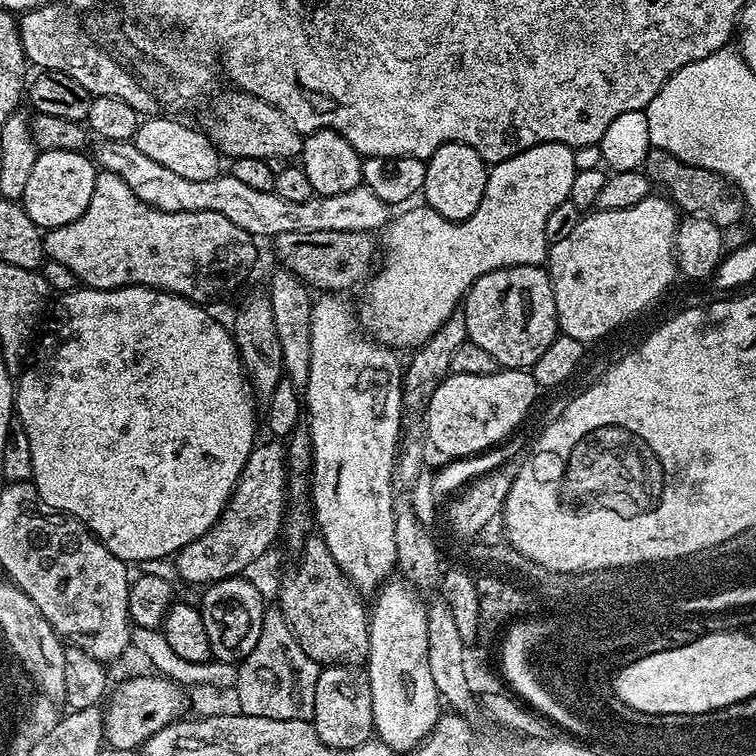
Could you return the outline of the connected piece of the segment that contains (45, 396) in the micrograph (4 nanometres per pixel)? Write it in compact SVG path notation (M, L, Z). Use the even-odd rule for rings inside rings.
M142 284L110 290L80 286L63 293L59 300L60 345L49 356L42 357L33 368L25 367L19 373L14 388L14 412L26 430L26 438L30 438L30 458L34 458L31 483L35 484L38 494L51 508L59 508L76 517L118 559L133 562L132 560L160 560L163 556L175 557L182 546L194 542L206 534L206 530L215 526L258 443L257 401L244 365L240 363L236 342L232 339L231 331L225 325L223 328L207 312L209 309L205 305L176 296L173 292L145 288Z

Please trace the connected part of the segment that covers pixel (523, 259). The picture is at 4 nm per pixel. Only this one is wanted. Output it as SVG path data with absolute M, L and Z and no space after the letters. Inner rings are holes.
M539 144L514 154L514 158L491 165L482 202L478 210L465 220L444 220L442 214L427 206L405 207L401 211L405 212L397 220L389 219L382 228L384 244L389 248L388 257L380 269L375 269L376 277L374 272L367 281L368 297L360 312L358 308L362 324L364 319L365 326L376 331L375 339L393 350L421 346L461 307L472 283L482 274L510 266L543 265L550 247L546 238L546 222L554 206L569 199L570 186L574 186L578 171L572 153L573 149L564 144Z

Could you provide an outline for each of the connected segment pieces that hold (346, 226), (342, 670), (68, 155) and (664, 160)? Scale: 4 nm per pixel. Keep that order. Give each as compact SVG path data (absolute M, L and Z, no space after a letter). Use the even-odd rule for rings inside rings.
M100 140L97 143L94 160L103 171L118 174L140 200L163 212L213 212L222 214L242 226L253 238L268 236L275 238L278 234L291 232L313 232L314 230L338 230L339 232L368 232L372 227L383 225L389 219L389 205L374 194L374 190L363 186L350 190L346 194L315 194L306 202L286 202L278 198L276 192L253 190L231 174L221 174L207 182L190 182L190 178L181 178L174 170L166 170L154 158L146 158L142 150L131 140Z
M349 664L323 667L316 684L315 712L312 723L319 740L332 749L353 749L364 745L374 734L373 700L367 673Z
M50 150L40 152L34 162L34 171L30 174L22 207L28 217L42 230L66 226L66 222L74 222L90 206L90 198L96 189L97 165L91 159L87 160L84 152L67 152L66 150Z
M652 147L650 151L648 151L647 158L644 159L642 170L651 183L655 185L657 183L665 189L662 190L667 193L672 203L676 205L681 213L699 214L712 220L721 230L728 230L731 224L739 222L740 215L745 215L746 205L744 201L734 195L733 189L723 176L719 176L716 172L711 172L705 168L694 168L691 164L686 164L684 161L678 159L674 154L670 154L669 151Z

